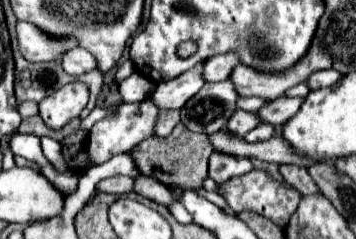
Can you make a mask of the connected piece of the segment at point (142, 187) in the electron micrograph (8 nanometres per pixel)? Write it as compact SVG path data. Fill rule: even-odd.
M139 174L135 178L135 188L133 188L135 194L147 198L147 200L153 200L161 206L171 206L175 202L175 196L171 194L171 190L167 186L163 186L159 180L155 178L147 178L143 174Z

